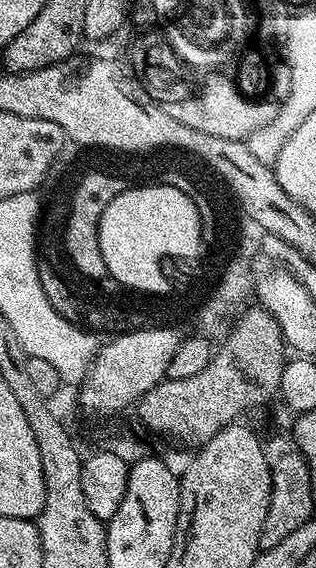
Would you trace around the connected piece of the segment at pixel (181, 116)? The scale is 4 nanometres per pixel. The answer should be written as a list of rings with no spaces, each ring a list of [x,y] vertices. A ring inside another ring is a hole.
[[[158,31],[147,32],[144,36],[139,36],[131,44],[131,57],[129,63],[142,80],[145,90],[156,100],[158,96],[163,96],[163,100],[171,100],[171,112],[175,112],[177,122],[185,122],[193,130],[201,130],[203,134],[213,134],[213,138],[221,136],[252,136],[258,128],[264,128],[277,114],[279,104],[271,101],[271,98],[262,98],[258,104],[249,105],[245,96],[239,92],[239,87],[234,79],[227,80],[222,74],[216,74],[211,79],[211,84],[195,96],[195,100],[183,100],[179,96],[180,88],[175,88],[175,96],[167,92],[167,88],[159,88],[159,76],[163,72],[185,72],[185,65],[176,52],[171,49],[171,45]]]

